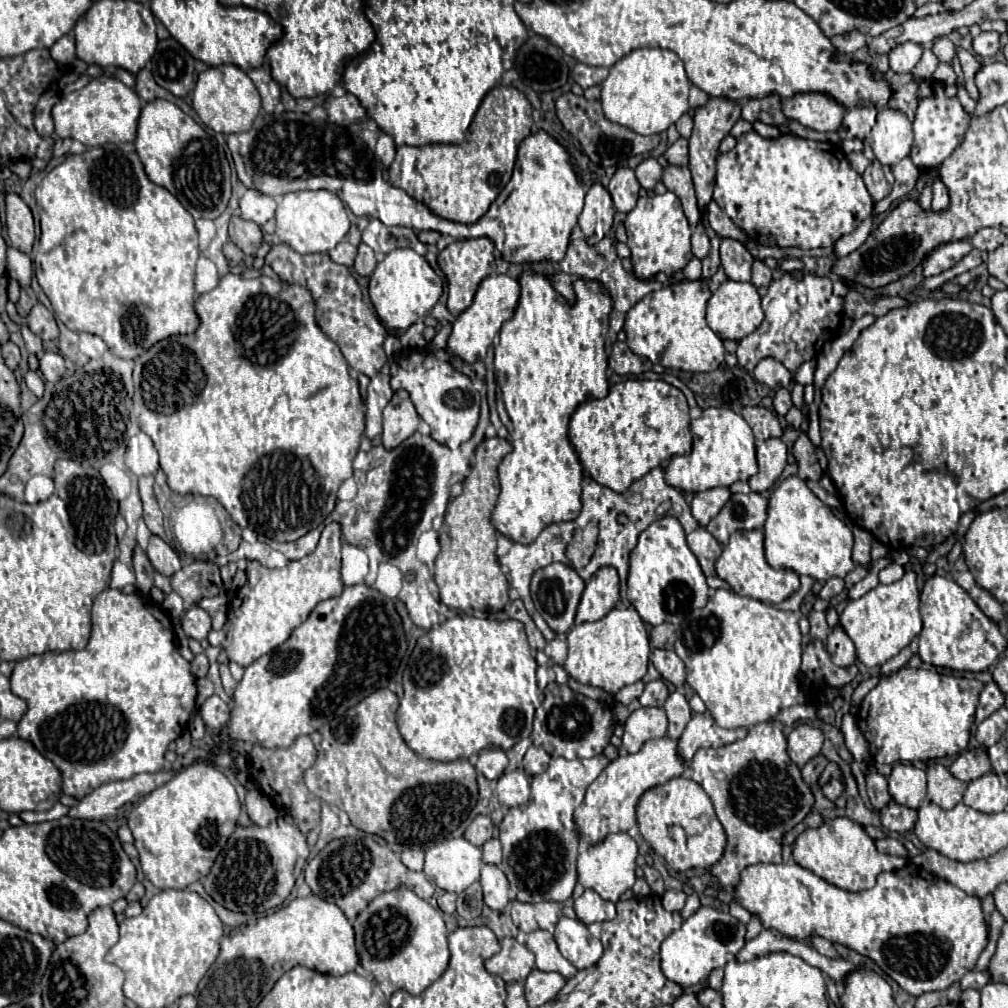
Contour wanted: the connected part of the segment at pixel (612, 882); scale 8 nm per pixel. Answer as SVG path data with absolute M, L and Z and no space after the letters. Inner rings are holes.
M612 833L600 845L588 847L578 855L578 883L584 889L594 889L602 899L616 903L624 891L632 889L636 881L636 855L638 847L628 833Z

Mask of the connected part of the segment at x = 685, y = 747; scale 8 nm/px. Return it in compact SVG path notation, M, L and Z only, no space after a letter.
M706 713L694 715L690 719L690 723L686 725L684 733L680 735L676 751L686 763L690 763L690 759L694 757L694 753L700 747L722 747L722 745L728 745L736 739L742 739L746 733L748 733L746 729L732 729L732 731L722 729Z

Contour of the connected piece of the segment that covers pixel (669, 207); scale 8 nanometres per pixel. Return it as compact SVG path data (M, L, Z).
M672 191L654 197L640 197L638 205L628 213L624 225L628 231L626 245L630 247L632 275L636 279L648 281L654 279L656 273L674 275L692 259L690 225L684 217L680 199Z

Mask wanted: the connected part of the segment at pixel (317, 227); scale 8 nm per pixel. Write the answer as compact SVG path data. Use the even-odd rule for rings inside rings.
M294 191L286 193L276 209L276 235L298 253L324 253L334 249L348 233L350 219L340 197L332 191Z

